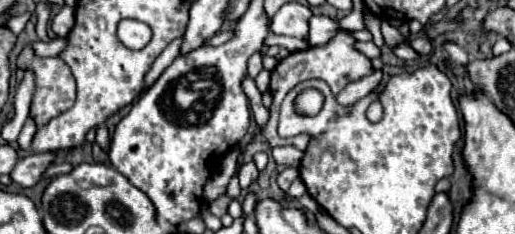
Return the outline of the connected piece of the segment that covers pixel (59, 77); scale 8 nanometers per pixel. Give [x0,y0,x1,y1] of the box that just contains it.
[17,45,75,127]

